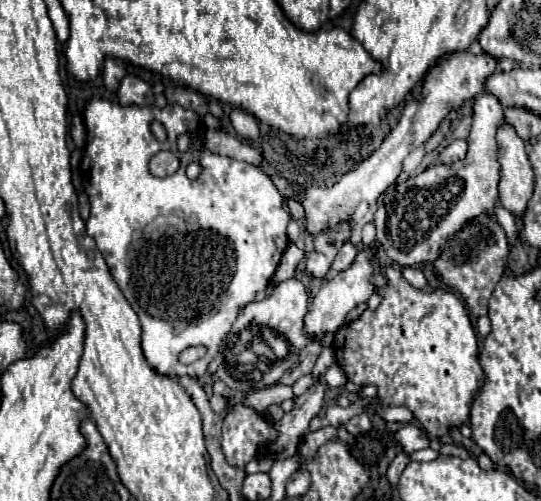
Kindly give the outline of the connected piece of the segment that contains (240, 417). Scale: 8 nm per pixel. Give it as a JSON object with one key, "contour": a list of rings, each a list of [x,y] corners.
{"contour":[[[236,405],[224,419],[222,451],[228,463],[244,467],[250,459],[266,451],[266,443],[274,439],[274,427],[250,407]]]}

